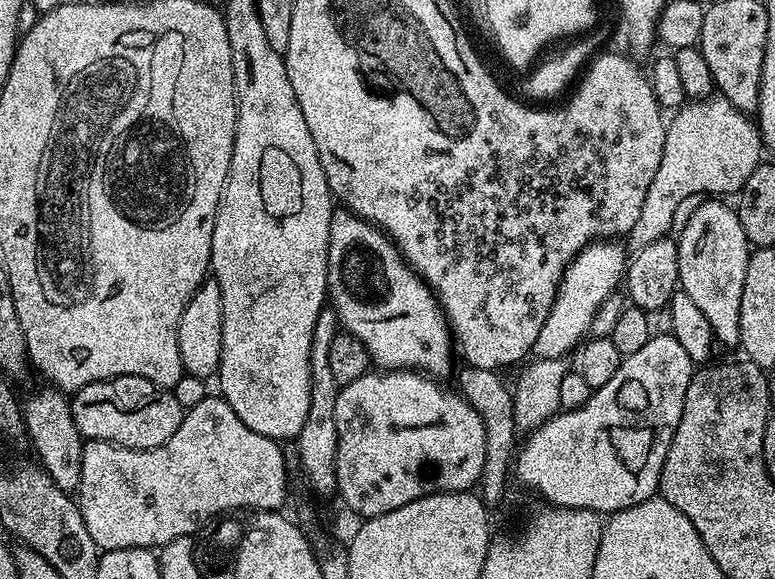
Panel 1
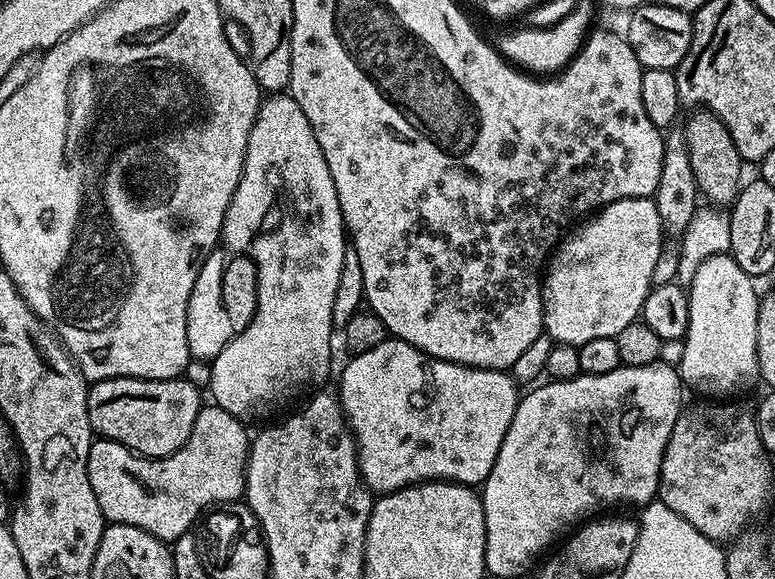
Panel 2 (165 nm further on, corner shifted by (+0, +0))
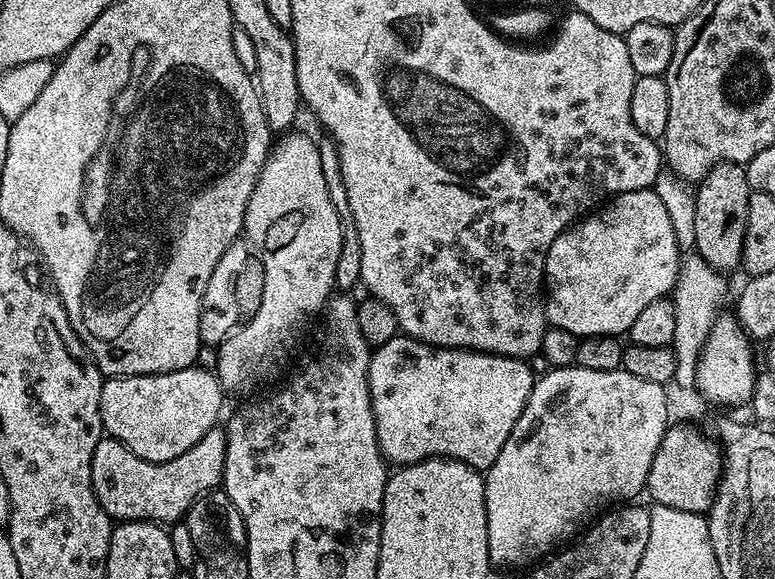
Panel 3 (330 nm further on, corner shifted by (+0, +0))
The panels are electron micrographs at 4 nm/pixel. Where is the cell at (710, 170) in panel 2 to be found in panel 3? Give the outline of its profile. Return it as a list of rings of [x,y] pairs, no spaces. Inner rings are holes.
[[[740,162],[714,165],[695,189],[697,214],[694,223],[695,251],[721,274],[728,274],[731,268],[741,267],[749,191],[748,173],[745,165]]]

